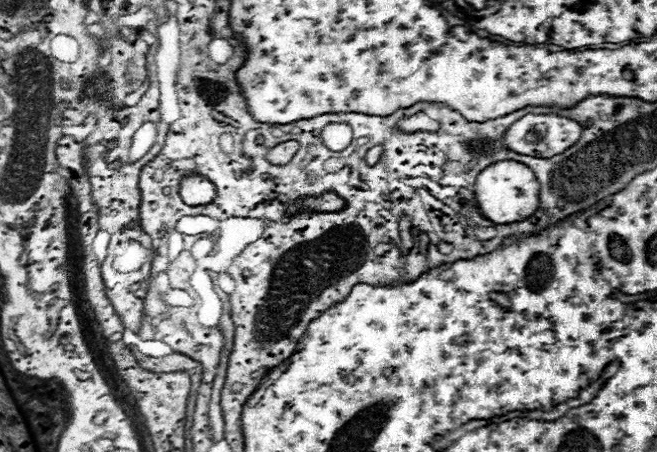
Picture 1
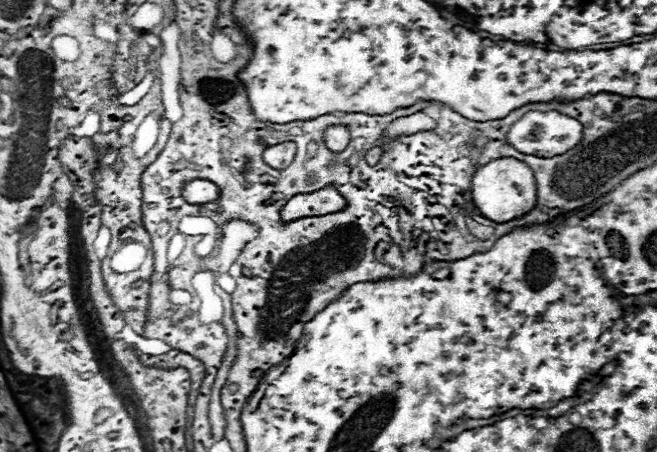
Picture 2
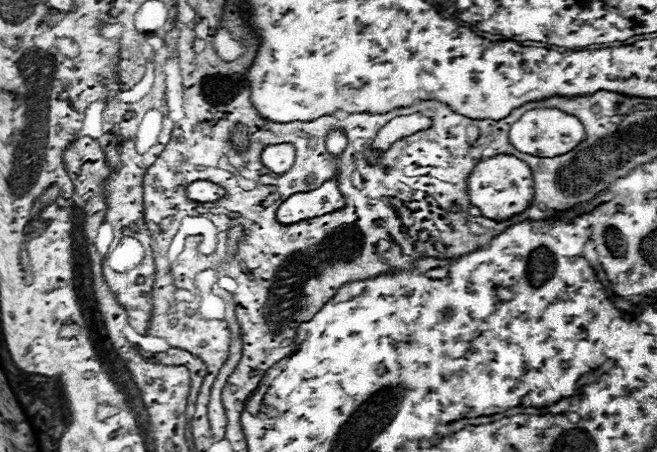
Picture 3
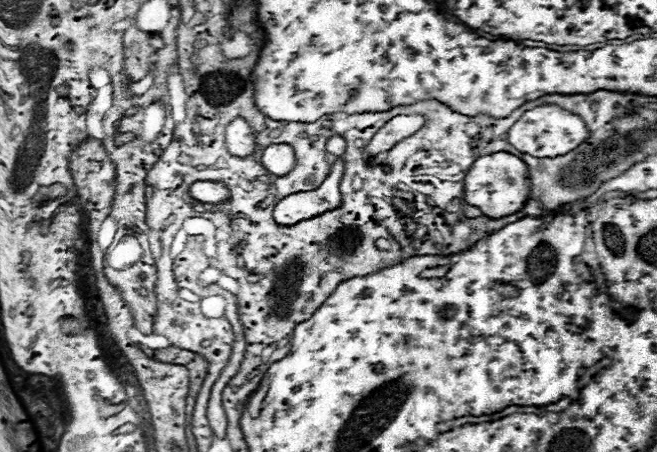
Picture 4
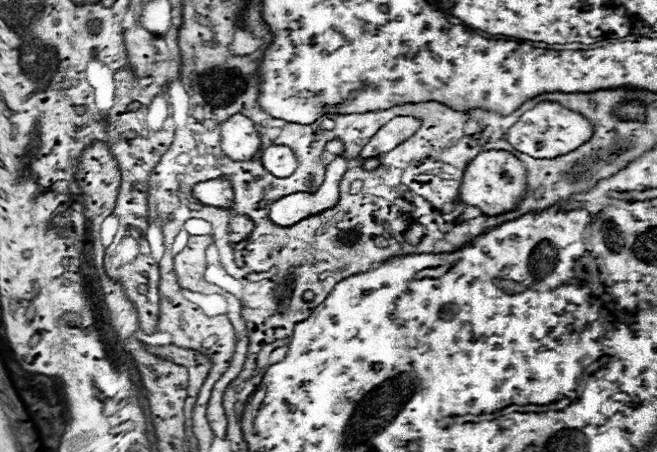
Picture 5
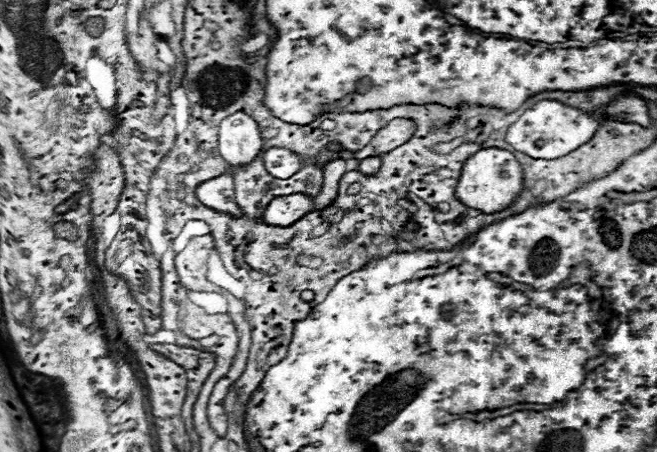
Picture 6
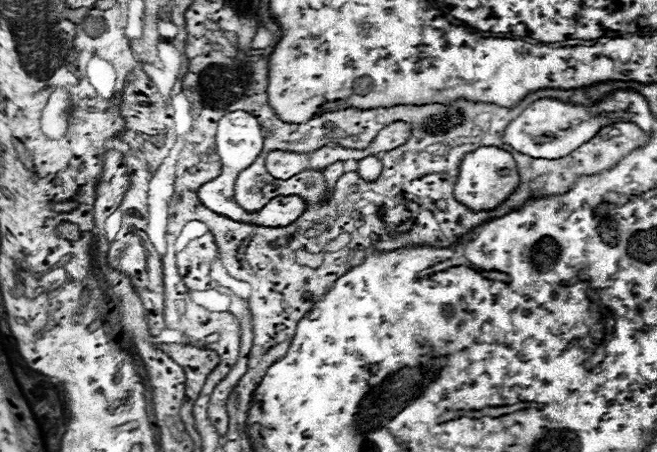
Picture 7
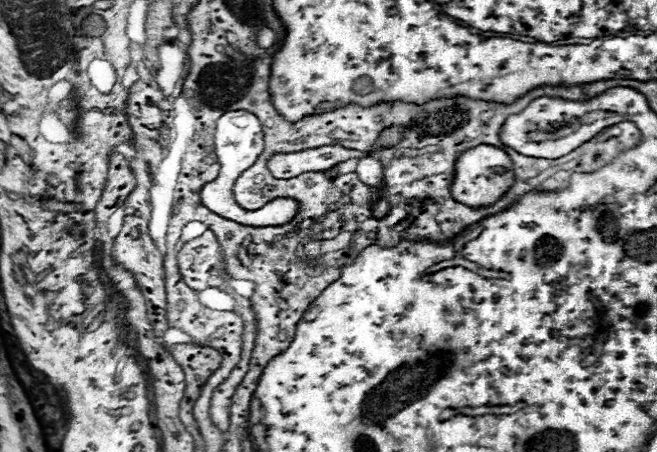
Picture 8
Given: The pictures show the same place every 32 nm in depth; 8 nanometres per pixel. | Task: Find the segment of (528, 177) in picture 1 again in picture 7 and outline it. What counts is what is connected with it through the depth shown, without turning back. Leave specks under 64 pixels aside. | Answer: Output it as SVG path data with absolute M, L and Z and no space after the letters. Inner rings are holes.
M480 146L468 152L458 168L458 178L454 184L454 198L468 208L494 208L518 186L518 170L510 152L496 146Z

